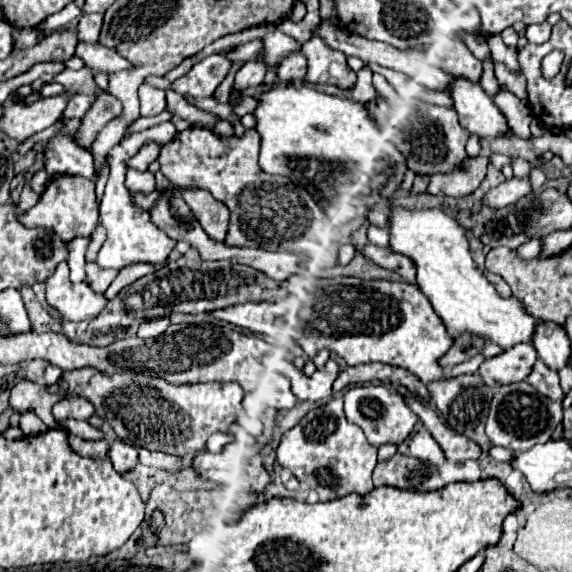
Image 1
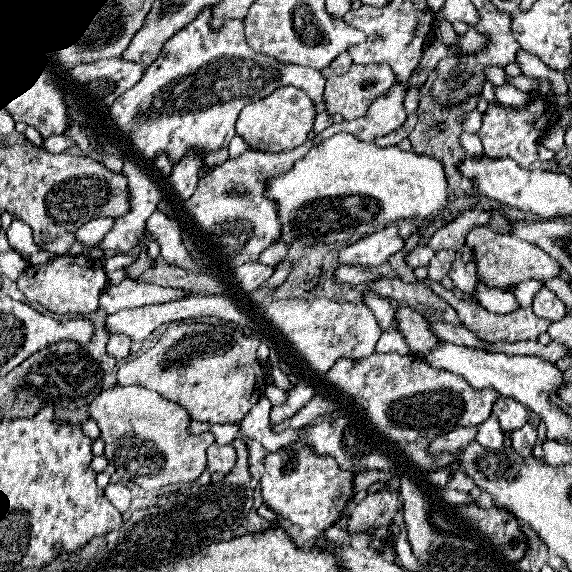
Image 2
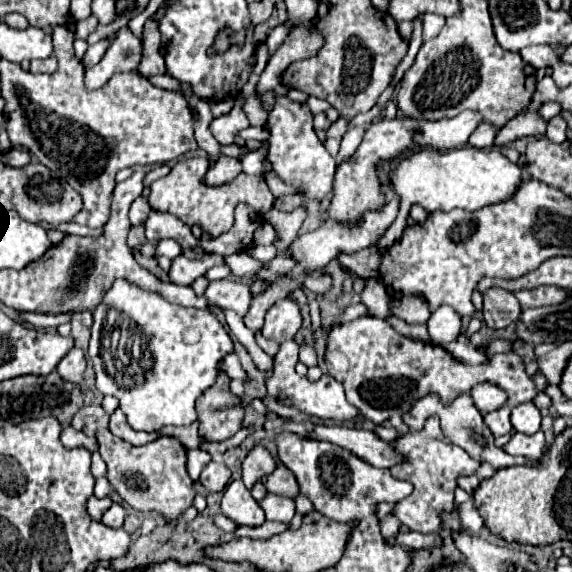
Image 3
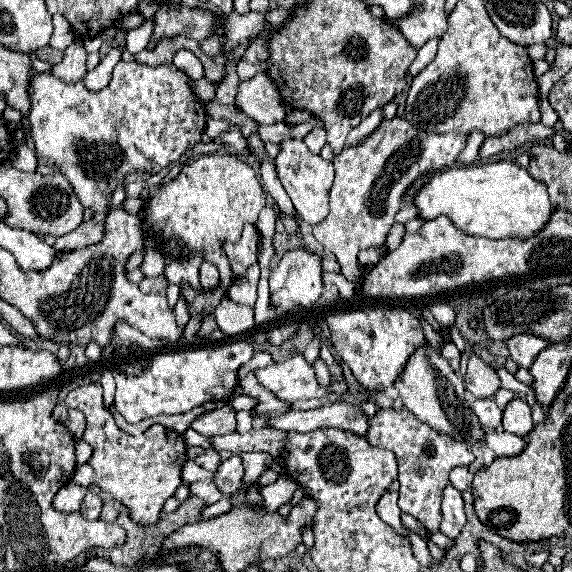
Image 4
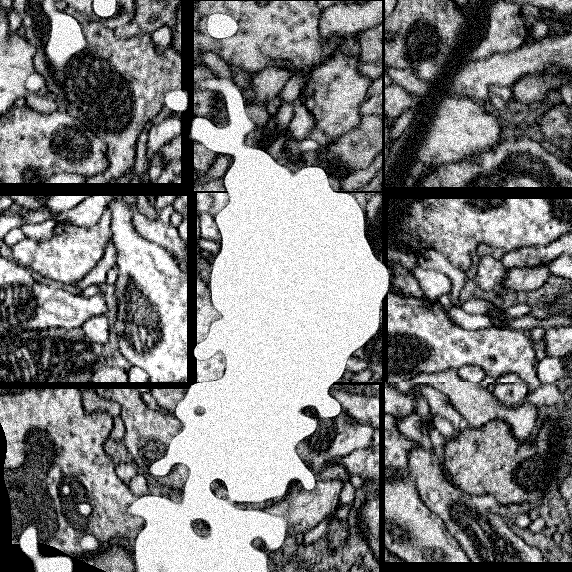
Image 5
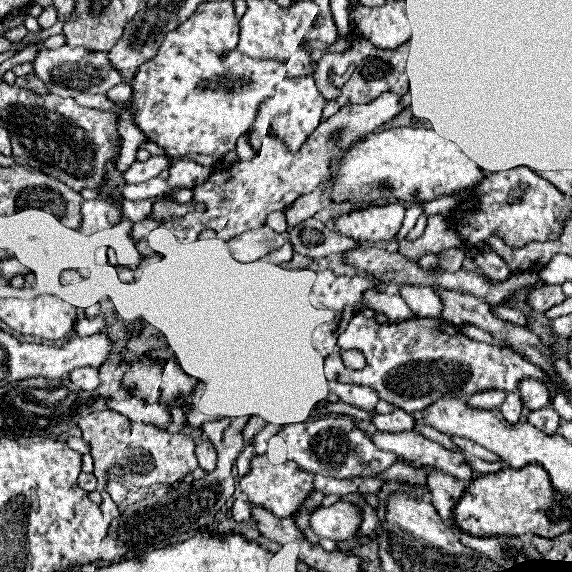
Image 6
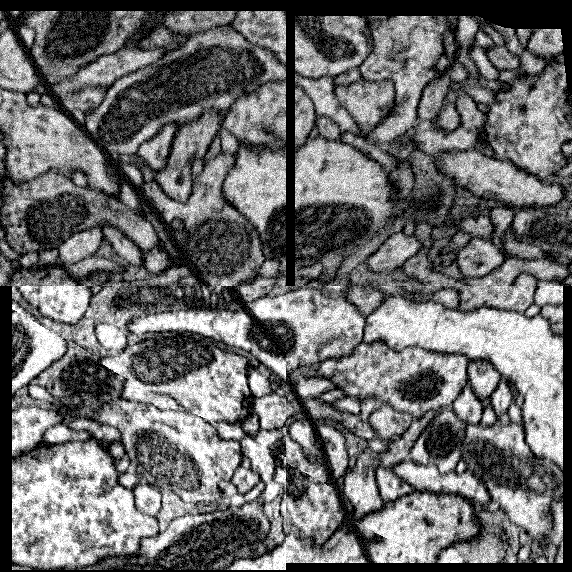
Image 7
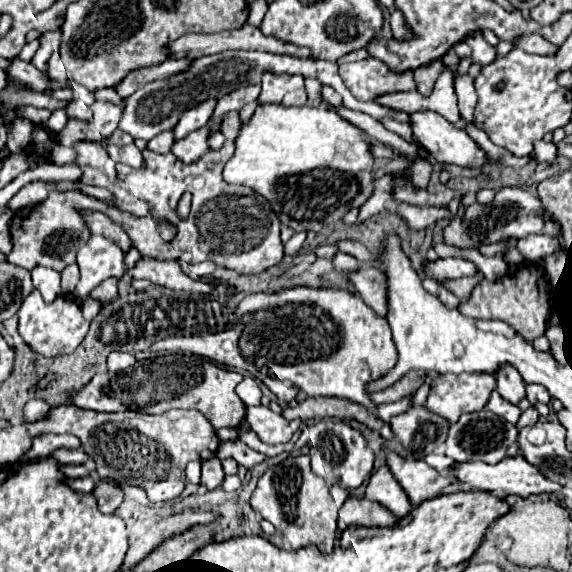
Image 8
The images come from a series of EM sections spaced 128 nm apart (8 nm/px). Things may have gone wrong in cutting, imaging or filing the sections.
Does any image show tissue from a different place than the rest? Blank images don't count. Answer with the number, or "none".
none

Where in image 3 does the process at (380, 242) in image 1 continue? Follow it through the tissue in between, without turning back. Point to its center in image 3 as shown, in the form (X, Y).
(444, 325)

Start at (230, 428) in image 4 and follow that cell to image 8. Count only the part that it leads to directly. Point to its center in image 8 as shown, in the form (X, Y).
(175, 380)

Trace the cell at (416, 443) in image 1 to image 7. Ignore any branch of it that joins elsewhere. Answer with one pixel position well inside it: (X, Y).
(361, 489)

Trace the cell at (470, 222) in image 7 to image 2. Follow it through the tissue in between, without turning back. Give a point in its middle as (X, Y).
(502, 262)

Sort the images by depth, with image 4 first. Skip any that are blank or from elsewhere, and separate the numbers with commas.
4, 3, 5, 6, 2, 7, 8, 1

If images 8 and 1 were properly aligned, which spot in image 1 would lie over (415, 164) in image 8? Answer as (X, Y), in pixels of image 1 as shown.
(467, 151)

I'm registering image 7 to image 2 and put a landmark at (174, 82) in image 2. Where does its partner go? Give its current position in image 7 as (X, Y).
(154, 74)

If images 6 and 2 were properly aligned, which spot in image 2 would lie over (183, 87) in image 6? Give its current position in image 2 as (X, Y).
(178, 88)

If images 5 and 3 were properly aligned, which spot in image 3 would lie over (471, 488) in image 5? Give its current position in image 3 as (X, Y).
(501, 533)

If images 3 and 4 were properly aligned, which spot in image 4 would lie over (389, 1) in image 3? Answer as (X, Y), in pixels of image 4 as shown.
(399, 8)

